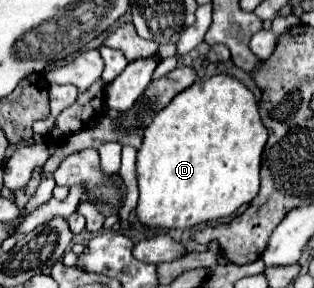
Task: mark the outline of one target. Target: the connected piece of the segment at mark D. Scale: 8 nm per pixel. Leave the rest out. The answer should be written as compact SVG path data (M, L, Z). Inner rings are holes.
M218 74L204 82L194 82L182 94L154 116L154 122L144 130L142 146L136 158L138 176L138 206L136 216L144 228L192 228L234 214L242 204L254 200L260 188L260 160L268 138L258 112L258 102L252 92L236 78Z

